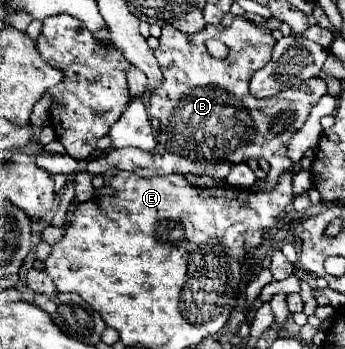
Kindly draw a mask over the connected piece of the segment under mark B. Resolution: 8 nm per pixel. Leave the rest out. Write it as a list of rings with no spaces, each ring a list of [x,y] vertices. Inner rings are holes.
[[[233,18],[233,24],[229,28],[223,28],[221,24],[207,24],[205,30],[187,36],[181,30],[173,26],[163,26],[159,36],[159,48],[155,50],[155,58],[159,60],[161,72],[163,72],[163,84],[149,96],[149,116],[159,118],[159,140],[155,154],[135,150],[135,148],[123,148],[123,150],[111,150],[107,154],[107,160],[117,166],[119,170],[135,170],[135,174],[143,178],[153,178],[159,174],[197,174],[197,176],[211,176],[225,180],[229,174],[229,166],[247,162],[249,158],[265,158],[271,164],[271,170],[267,174],[265,182],[257,182],[253,190],[265,190],[277,184],[277,178],[289,168],[287,158],[287,142],[291,136],[305,124],[307,116],[311,114],[311,108],[319,102],[319,98],[327,92],[327,84],[321,76],[315,76],[301,86],[295,86],[291,90],[283,90],[271,98],[253,98],[249,94],[249,80],[251,76],[261,70],[271,56],[271,50],[275,46],[275,40],[271,32],[265,26],[255,26],[243,18]],[[217,38],[225,42],[229,48],[229,56],[223,60],[211,58],[205,50],[205,40]]]

